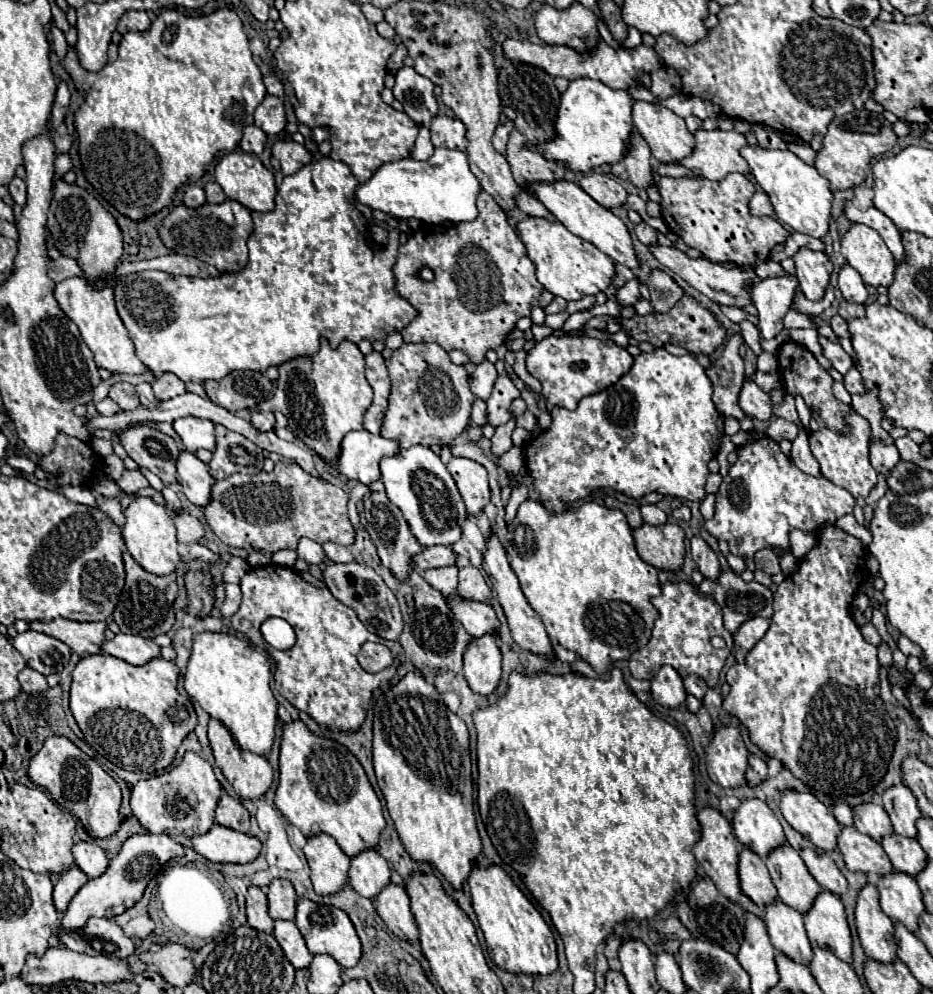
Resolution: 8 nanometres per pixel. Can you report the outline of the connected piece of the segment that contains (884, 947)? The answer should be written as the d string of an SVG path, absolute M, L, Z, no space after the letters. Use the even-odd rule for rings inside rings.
M867 882L857 896L855 926L867 958L877 962L893 962L897 958L893 920L881 910L877 888L871 882Z

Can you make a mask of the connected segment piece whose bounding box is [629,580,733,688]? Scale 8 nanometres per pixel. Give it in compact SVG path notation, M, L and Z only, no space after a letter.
M687 580L687 582L665 582L661 586L661 596L653 598L651 604L657 608L659 618L655 620L651 642L645 648L633 652L633 656L629 658L631 674L635 678L651 680L661 666L669 664L679 672L681 678L689 674L697 674L707 682L707 686L711 688L717 686L719 672L725 666L725 660L731 654L731 650L727 646L713 648L711 638L721 636L727 644L733 646L733 636L723 624L721 608L717 608L717 602L707 598L695 582Z

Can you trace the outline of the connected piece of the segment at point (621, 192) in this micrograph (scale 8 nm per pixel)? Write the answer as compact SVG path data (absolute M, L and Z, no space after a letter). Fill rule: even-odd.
M583 174L579 178L579 186L603 208L615 208L615 206L623 206L627 200L627 192L625 188L609 174Z

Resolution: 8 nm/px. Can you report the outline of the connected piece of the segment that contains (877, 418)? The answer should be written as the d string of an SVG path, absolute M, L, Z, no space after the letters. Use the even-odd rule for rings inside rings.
M867 392L867 394L855 394L853 396L853 402L851 402L851 408L861 414L863 418L869 420L871 424L871 430L873 430L873 436L877 440L883 440L885 444L893 444L893 438L881 428L881 420L883 420L883 414L881 414L881 402L877 398L877 392Z

